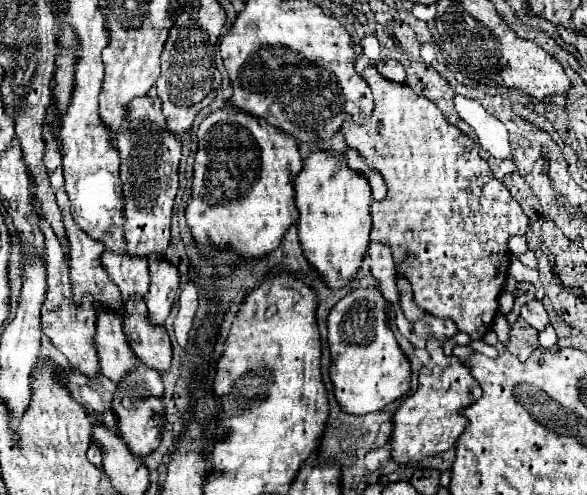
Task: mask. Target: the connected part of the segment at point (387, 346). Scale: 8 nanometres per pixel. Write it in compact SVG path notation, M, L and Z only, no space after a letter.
M377 287L353 289L345 295L331 309L327 329L331 351L329 377L333 381L335 399L345 413L367 415L381 411L409 391L411 365L389 329L387 301Z

